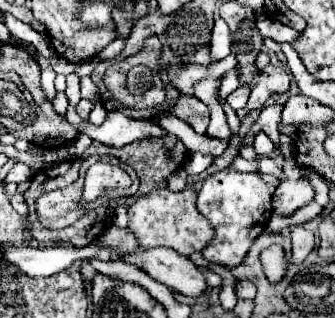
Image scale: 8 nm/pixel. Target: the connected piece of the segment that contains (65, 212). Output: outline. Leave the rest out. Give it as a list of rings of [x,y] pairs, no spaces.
[[[90,156],[82,161],[78,179],[73,182],[69,188],[47,192],[47,194],[43,194],[43,196],[35,202],[35,208],[37,208],[39,220],[41,220],[47,228],[59,230],[59,228],[71,226],[73,222],[77,222],[77,220],[85,214],[85,212],[81,212],[81,208],[79,208],[79,200],[81,200],[83,193],[85,174],[91,164],[94,164],[97,161],[121,166],[121,168],[133,178],[133,184],[131,184],[131,188],[129,188],[129,196],[133,196],[133,194],[137,192],[139,180],[137,180],[137,174],[135,174],[135,170],[133,170],[131,166],[127,166],[125,162],[121,162],[113,156]]]

